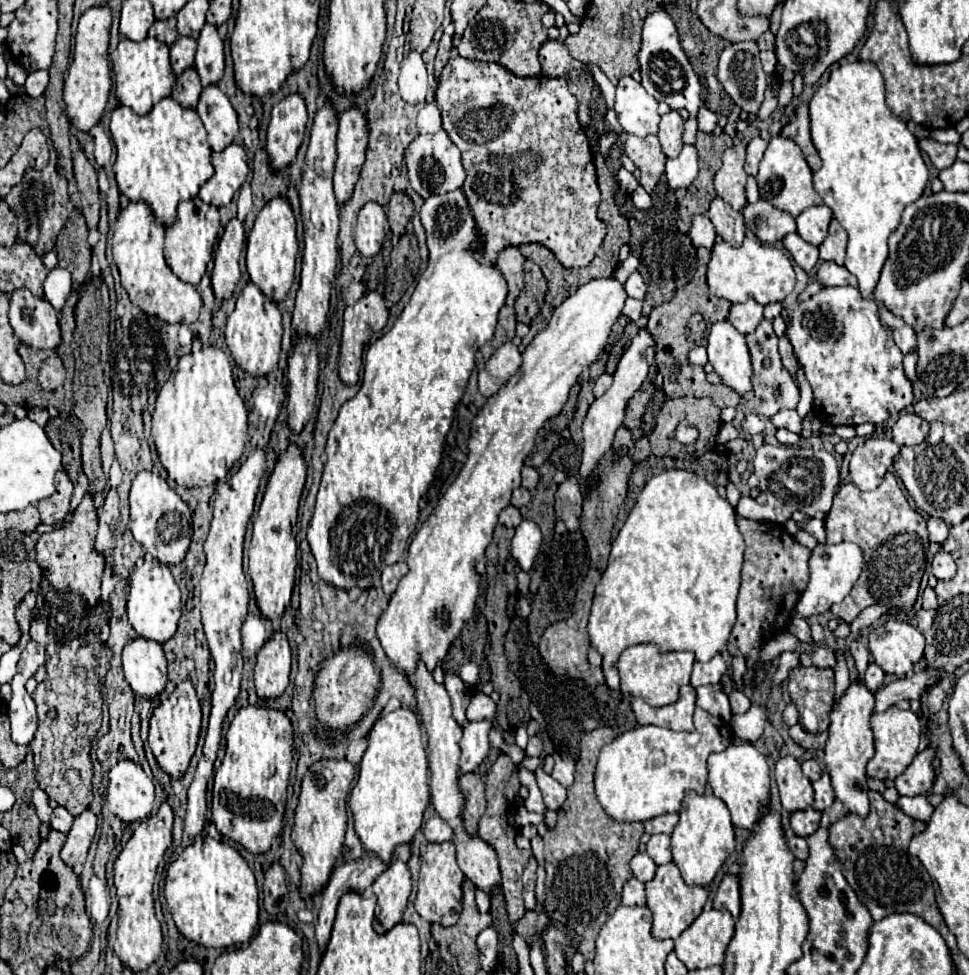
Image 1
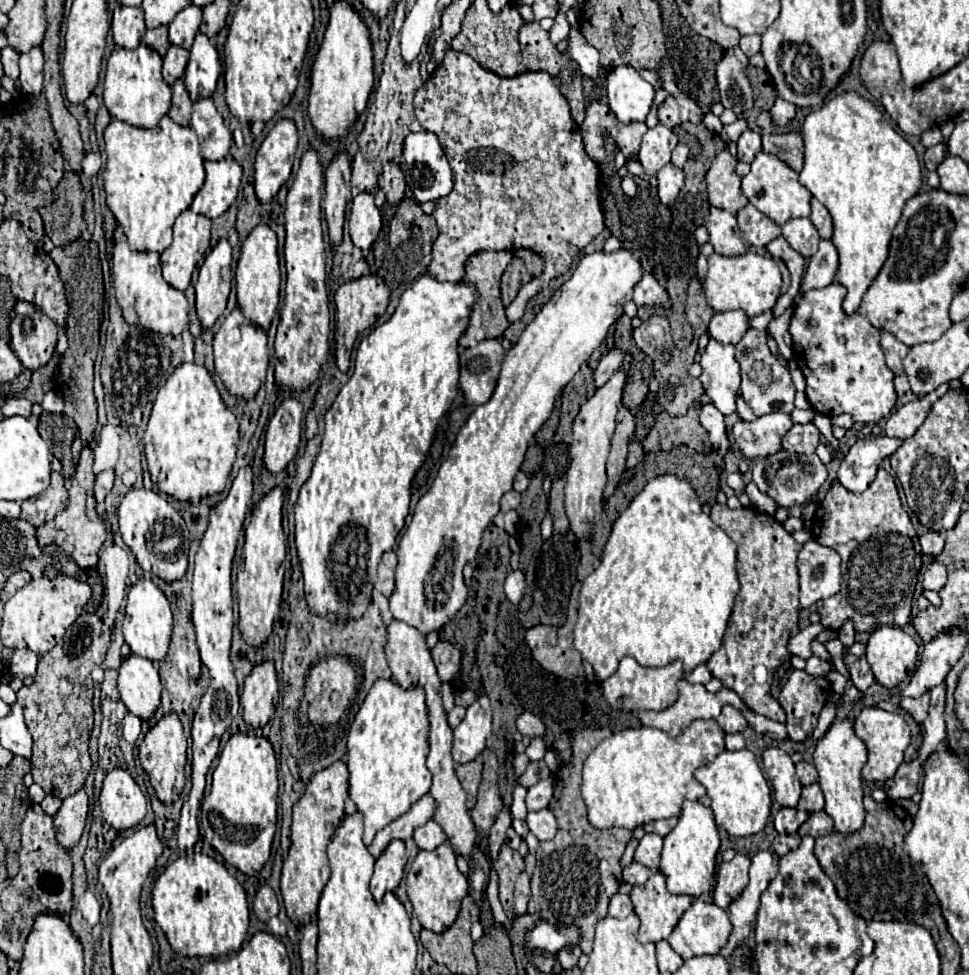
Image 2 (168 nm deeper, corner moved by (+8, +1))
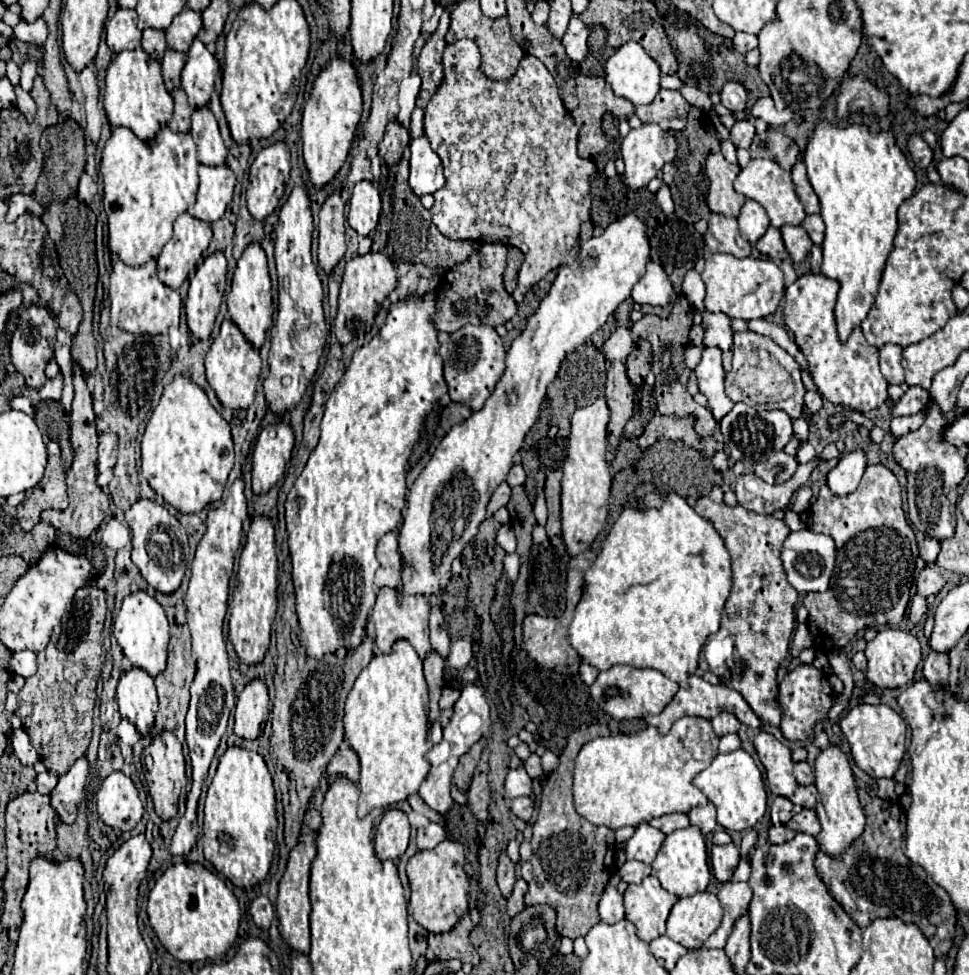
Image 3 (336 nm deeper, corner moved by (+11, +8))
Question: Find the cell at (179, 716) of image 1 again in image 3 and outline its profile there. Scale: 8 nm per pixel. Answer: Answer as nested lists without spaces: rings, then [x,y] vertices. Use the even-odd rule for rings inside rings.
[[[160,731],[148,747],[142,751],[142,765],[144,765],[144,777],[148,783],[150,797],[154,801],[154,809],[162,819],[172,819],[176,817],[178,811],[178,797],[182,789],[186,789],[188,779],[186,779],[186,763],[182,755],[182,743],[172,731]]]

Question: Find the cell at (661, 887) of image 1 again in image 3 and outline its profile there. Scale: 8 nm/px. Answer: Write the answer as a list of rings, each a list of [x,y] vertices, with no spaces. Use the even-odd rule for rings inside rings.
[[[648,875],[640,885],[628,885],[624,891],[626,919],[636,925],[638,937],[650,943],[652,939],[664,935],[666,919],[676,901],[676,895],[662,889],[654,875]]]

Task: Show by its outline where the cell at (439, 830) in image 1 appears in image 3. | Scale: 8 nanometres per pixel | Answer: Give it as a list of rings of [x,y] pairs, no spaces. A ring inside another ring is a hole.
[[[430,823],[428,827],[422,827],[416,833],[418,849],[434,849],[440,841],[444,841],[444,837],[446,837],[444,827],[438,825],[438,823]]]

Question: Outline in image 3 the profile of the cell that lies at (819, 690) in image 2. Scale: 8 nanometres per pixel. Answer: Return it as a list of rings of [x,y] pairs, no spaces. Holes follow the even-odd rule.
[[[798,665],[794,671],[790,671],[782,679],[780,693],[778,693],[778,701],[782,707],[782,725],[780,725],[782,735],[790,741],[804,741],[810,735],[810,731],[814,729],[814,725],[818,721],[822,721],[828,715],[830,707],[834,705],[832,693],[834,691],[832,691],[824,671],[820,671],[812,665]]]

